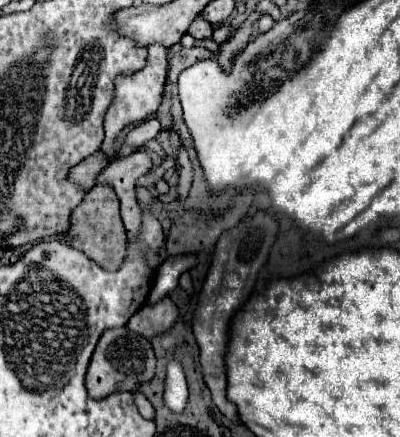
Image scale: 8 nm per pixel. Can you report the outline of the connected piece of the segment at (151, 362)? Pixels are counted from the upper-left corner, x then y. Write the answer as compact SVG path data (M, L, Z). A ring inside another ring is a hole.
M127 326L123 328L109 328L101 334L93 358L87 370L87 392L93 398L107 398L113 392L121 390L137 390L143 382L149 382L155 376L155 354L151 342L131 332Z

